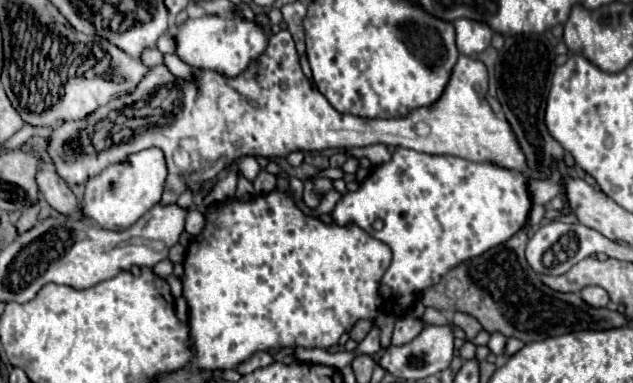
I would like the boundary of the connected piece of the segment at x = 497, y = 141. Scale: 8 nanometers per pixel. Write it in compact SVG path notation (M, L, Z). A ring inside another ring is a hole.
M282 28L278 34L270 34L264 54L256 58L256 62L250 62L236 78L224 78L214 70L196 70L194 80L180 86L180 80L160 64L146 72L134 92L118 94L114 102L108 102L108 106L102 106L80 122L70 120L68 124L54 128L46 142L56 172L68 186L84 184L104 168L126 162L130 154L152 146L160 148L168 168L160 200L164 206L176 204L184 188L200 192L204 182L214 180L224 168L242 156L286 158L290 152L298 150L318 152L326 148L364 148L372 144L386 144L426 154L450 154L472 162L496 162L504 168L522 172L526 168L526 158L510 124L496 118L490 104L484 100L486 90L486 66L470 56L460 56L452 68L452 78L448 80L444 94L432 106L416 108L400 118L368 120L354 114L340 114L304 76L294 40L290 32ZM178 92L184 102L182 110L176 102Z

